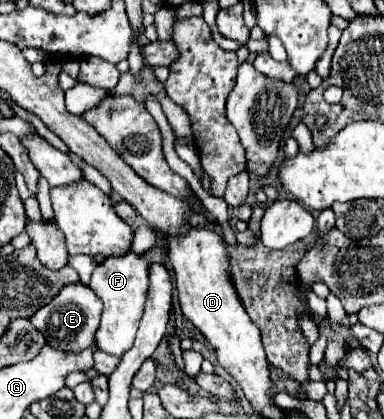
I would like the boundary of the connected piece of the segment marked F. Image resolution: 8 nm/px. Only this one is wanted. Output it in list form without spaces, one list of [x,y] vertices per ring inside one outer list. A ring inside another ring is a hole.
[[[127,253],[125,257],[117,259],[105,259],[95,267],[89,287],[103,301],[101,325],[95,334],[95,343],[101,351],[121,357],[133,345],[149,291],[149,267],[151,263],[137,253]]]

